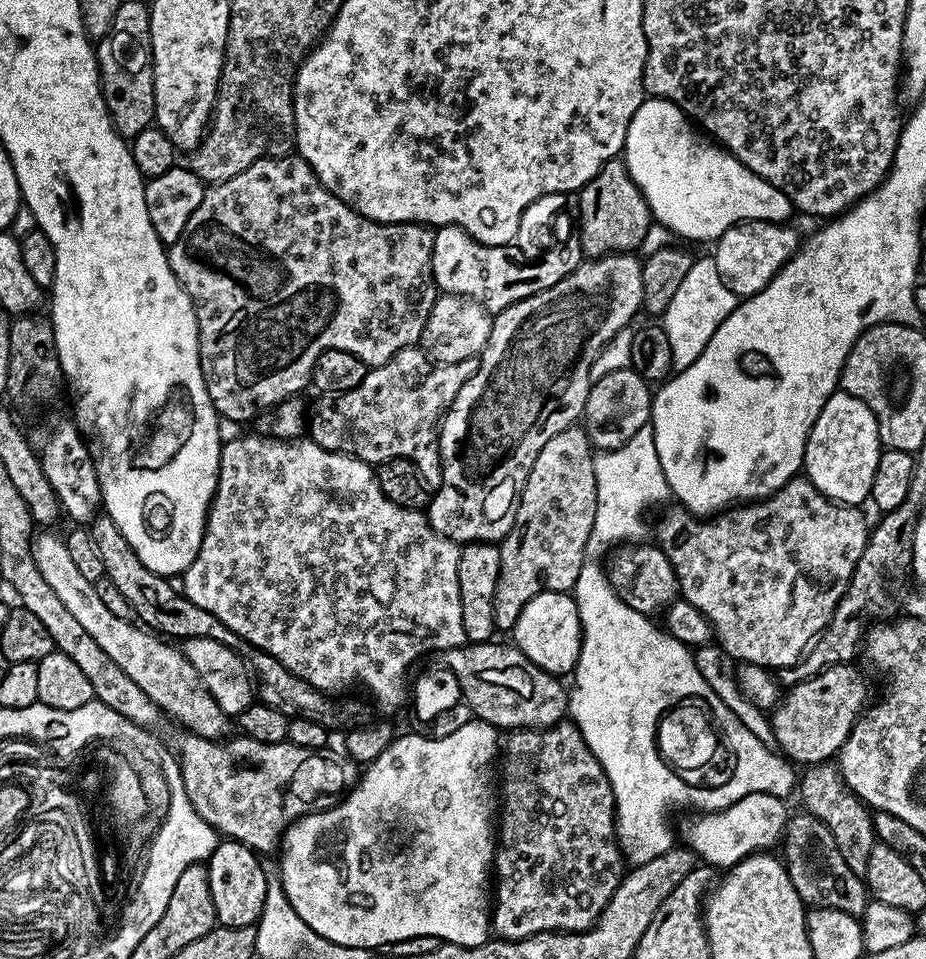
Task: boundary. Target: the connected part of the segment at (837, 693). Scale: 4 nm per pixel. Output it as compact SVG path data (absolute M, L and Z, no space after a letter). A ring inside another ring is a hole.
M855 663L829 664L814 678L798 682L781 695L779 704L770 713L770 719L775 745L783 749L780 750L789 761L797 765L800 763L800 766L823 764L839 753L869 703L868 684L856 667Z

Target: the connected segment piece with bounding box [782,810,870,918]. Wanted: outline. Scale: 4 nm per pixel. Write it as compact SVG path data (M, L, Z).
M800 810L800 813L789 815L788 826L782 837L782 863L788 870L790 882L794 882L794 890L798 890L800 901L808 908L829 908L830 910L842 910L846 914L857 918L863 917L866 906L870 899L868 885L864 877L854 874L850 866L842 859L842 853L834 843L834 834L826 830L826 826L818 818L814 818L807 810Z

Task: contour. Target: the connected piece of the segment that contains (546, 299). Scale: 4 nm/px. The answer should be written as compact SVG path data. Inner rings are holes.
M616 252L613 256L603 256L597 260L585 259L569 276L562 278L562 282L554 282L554 286L550 286L550 290L542 290L522 302L514 302L493 315L490 338L483 350L480 351L476 373L466 381L462 390L458 390L451 408L444 413L444 419L440 425L440 464L444 469L442 470L440 487L431 493L426 505L428 525L435 532L450 538L461 546L466 544L496 544L504 539L510 526L514 526L518 493L534 466L534 458L538 458L538 450L542 450L542 446L546 446L546 442L550 442L550 438L554 438L554 434L562 434L562 430L573 427L583 417L586 398L592 388L591 363L598 358L599 352L620 330L633 323L631 320L635 318L636 311L638 313L641 311L644 265L639 259L635 260L636 258L635 255L626 252Z

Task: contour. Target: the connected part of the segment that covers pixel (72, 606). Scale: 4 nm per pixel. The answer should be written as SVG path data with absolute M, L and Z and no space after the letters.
M52 532L42 533L33 539L32 548L32 556L42 578L61 599L62 606L81 623L90 638L102 647L106 656L120 670L125 671L167 717L170 715L180 722L185 731L211 740L227 737L231 733L231 717L221 710L217 700L206 690L203 680L185 658L183 651L168 645L171 643L160 639L154 632L111 613L103 605L95 581L83 577L79 569L75 568L67 543L61 537L59 539L50 534Z

